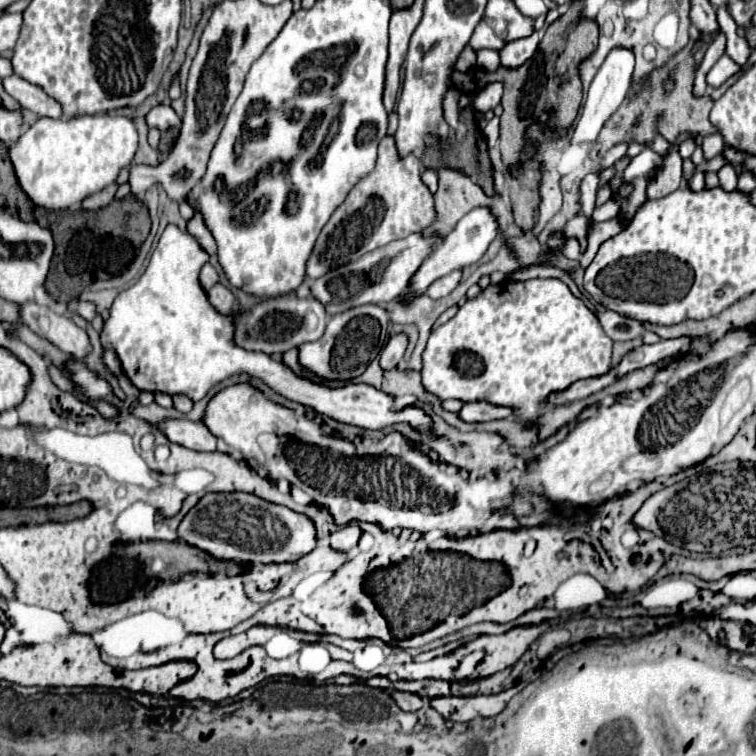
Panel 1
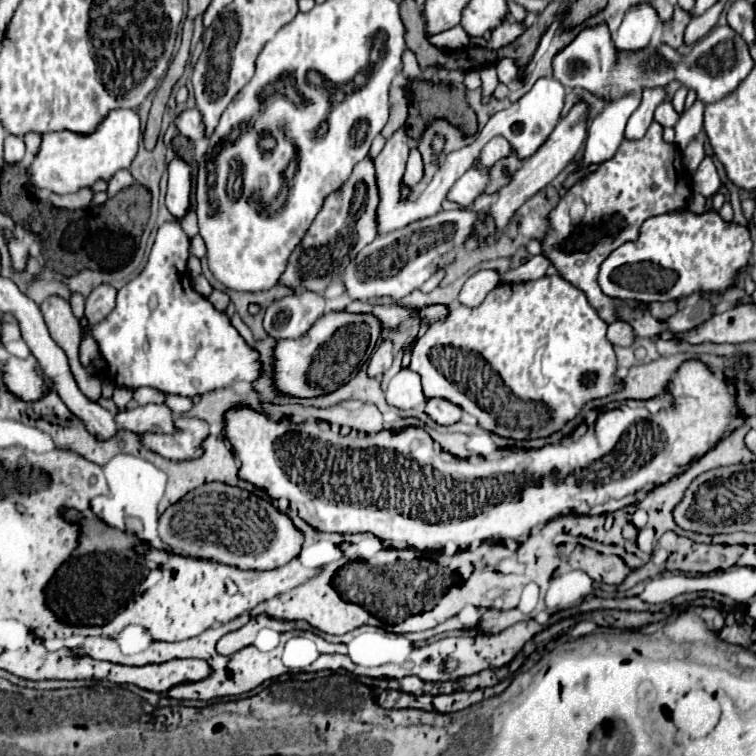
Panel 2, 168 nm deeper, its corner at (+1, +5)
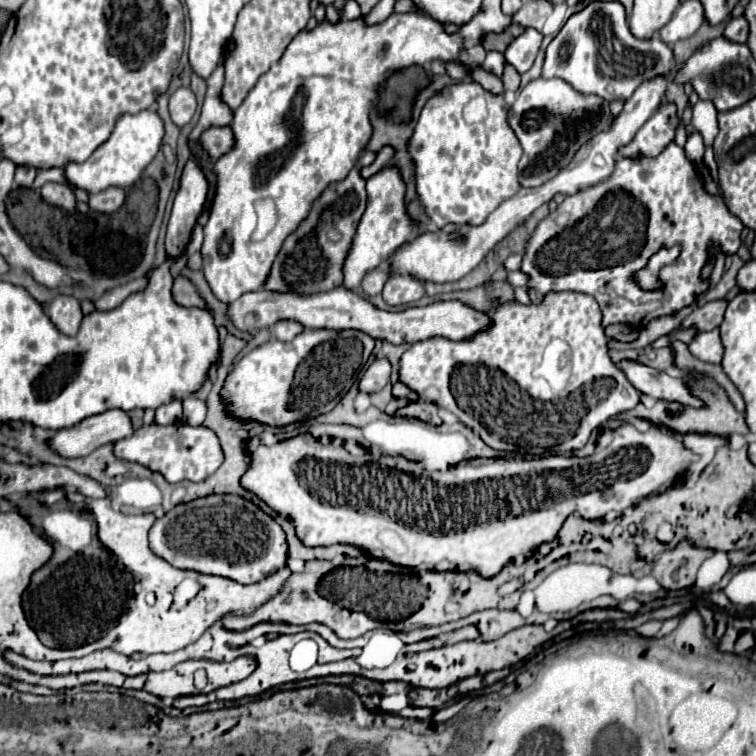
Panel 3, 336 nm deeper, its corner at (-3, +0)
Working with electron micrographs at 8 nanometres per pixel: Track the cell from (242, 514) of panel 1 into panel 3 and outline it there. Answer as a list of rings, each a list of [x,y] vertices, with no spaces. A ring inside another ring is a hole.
[[[209,495],[173,507],[151,527],[149,547],[177,569],[219,575],[243,585],[265,579],[287,561],[283,529],[255,503],[239,495]]]

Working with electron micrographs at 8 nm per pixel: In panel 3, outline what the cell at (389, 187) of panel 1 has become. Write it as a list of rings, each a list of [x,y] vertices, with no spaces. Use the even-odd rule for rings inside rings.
[[[353,167],[347,179],[331,183],[331,187],[327,187],[323,195],[315,199],[303,223],[299,223],[299,227],[283,241],[283,247],[275,257],[275,263],[271,265],[271,275],[267,275],[267,283],[263,283],[263,289],[313,295],[319,291],[329,291],[339,287],[343,283],[343,273],[341,273],[343,261],[351,247],[355,227],[365,211],[365,199],[367,199],[365,179],[359,175],[359,167]],[[331,227],[335,227],[335,231],[341,235],[339,241],[329,239]]]

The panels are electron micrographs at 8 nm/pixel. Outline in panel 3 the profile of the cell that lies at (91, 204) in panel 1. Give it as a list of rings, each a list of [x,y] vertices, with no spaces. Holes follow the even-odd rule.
[[[45,183],[41,187],[41,197],[49,203],[55,205],[59,209],[65,211],[75,211],[75,195],[67,185],[59,185],[59,183]]]

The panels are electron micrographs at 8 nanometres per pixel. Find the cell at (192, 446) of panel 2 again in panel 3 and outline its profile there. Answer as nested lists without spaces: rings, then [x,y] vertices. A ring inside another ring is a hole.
[[[187,423],[173,425],[143,425],[127,439],[115,443],[115,457],[131,463],[139,463],[151,471],[161,473],[169,483],[193,481],[199,483],[213,475],[223,463],[223,449],[217,435],[207,427],[191,427]]]

